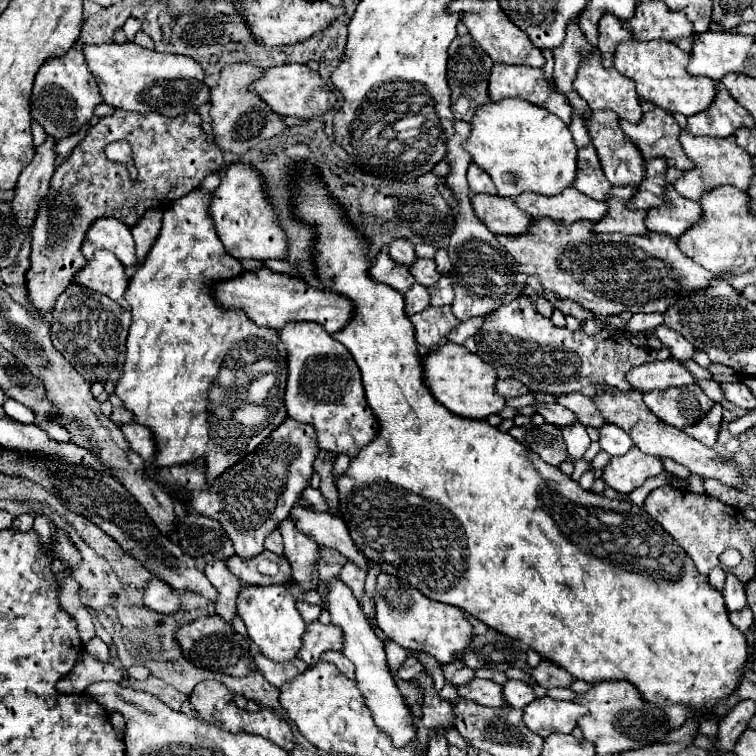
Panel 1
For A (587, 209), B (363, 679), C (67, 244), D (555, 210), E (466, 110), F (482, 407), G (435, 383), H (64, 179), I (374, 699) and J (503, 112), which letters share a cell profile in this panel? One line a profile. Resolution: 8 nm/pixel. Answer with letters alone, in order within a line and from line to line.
A D
B I
C H
E
F G
J

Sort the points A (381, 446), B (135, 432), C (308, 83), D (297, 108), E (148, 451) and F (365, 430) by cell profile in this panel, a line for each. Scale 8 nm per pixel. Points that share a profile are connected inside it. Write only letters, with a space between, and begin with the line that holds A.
A
B E
C D
F

